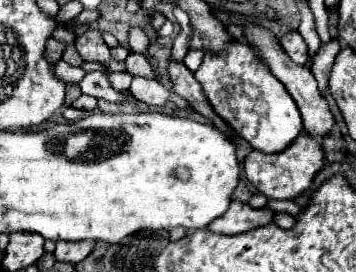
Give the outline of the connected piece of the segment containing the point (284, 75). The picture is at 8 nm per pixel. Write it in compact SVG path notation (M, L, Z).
M248 24L246 26L246 38L248 38L248 44L250 46L256 46L260 50L260 54L264 56L264 62L266 66L270 68L270 72L286 86L286 90L294 96L294 102L302 114L302 120L304 120L304 132L308 132L310 136L314 138L324 138L332 132L334 128L334 116L332 112L328 110L328 102L326 98L320 94L318 86L316 86L316 80L310 72L308 66L300 66L300 64L294 64L288 54L280 48L276 36L272 34L272 30L268 28L262 28L262 26L256 26L256 24Z

